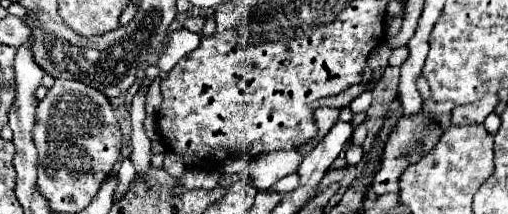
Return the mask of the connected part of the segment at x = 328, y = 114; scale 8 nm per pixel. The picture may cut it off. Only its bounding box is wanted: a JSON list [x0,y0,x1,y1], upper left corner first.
[300,107,340,147]

